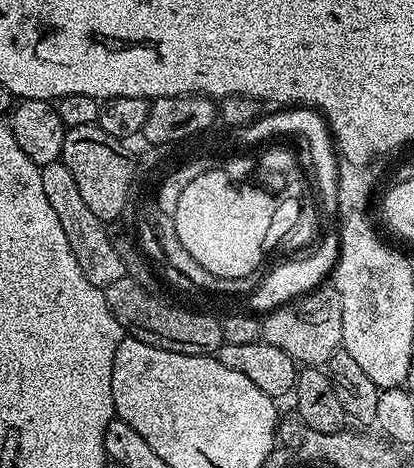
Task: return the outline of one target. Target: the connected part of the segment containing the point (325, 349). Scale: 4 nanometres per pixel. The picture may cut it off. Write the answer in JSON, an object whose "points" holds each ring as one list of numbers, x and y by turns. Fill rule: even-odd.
{"points":[[320,285,302,299,294,299,292,303,274,307,272,311,262,316,261,322,263,325,262,342,277,345,277,349,285,349,285,353,289,353,289,357,303,367,322,368,329,361,329,357,333,357,333,353,343,346,341,293,337,293,334,285]]}

